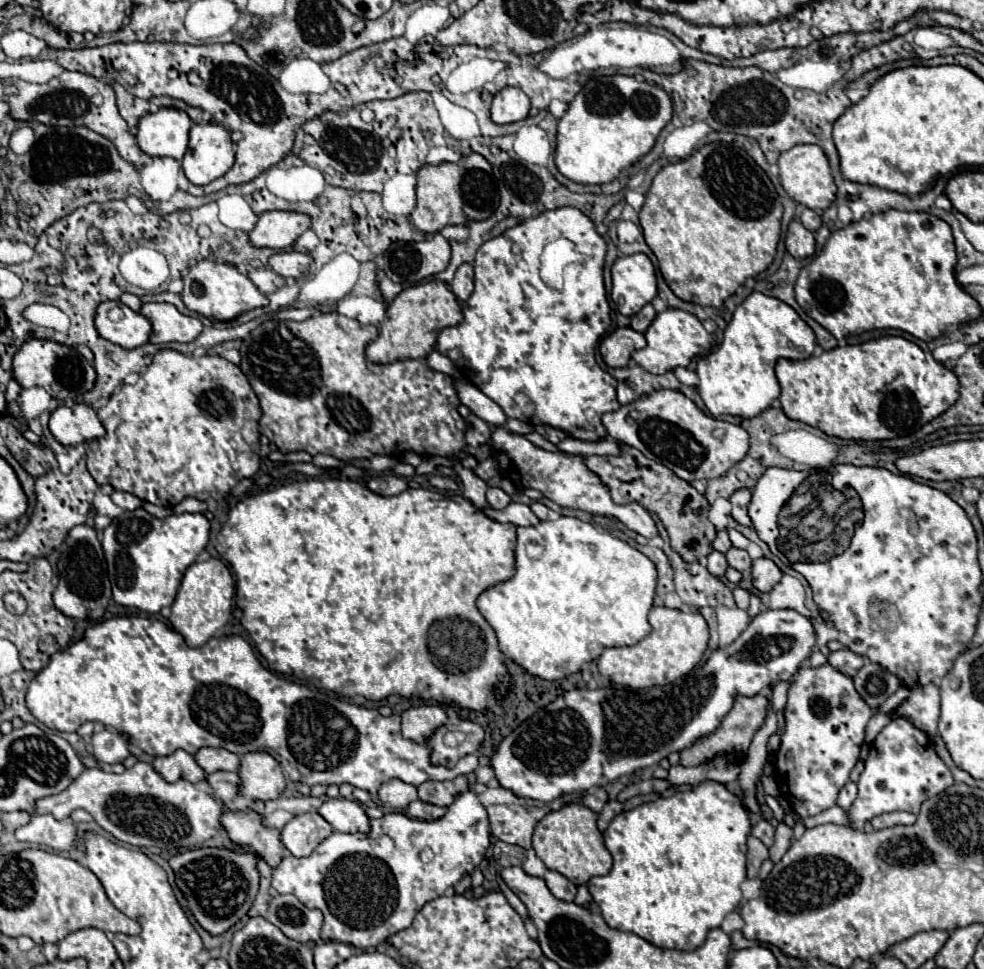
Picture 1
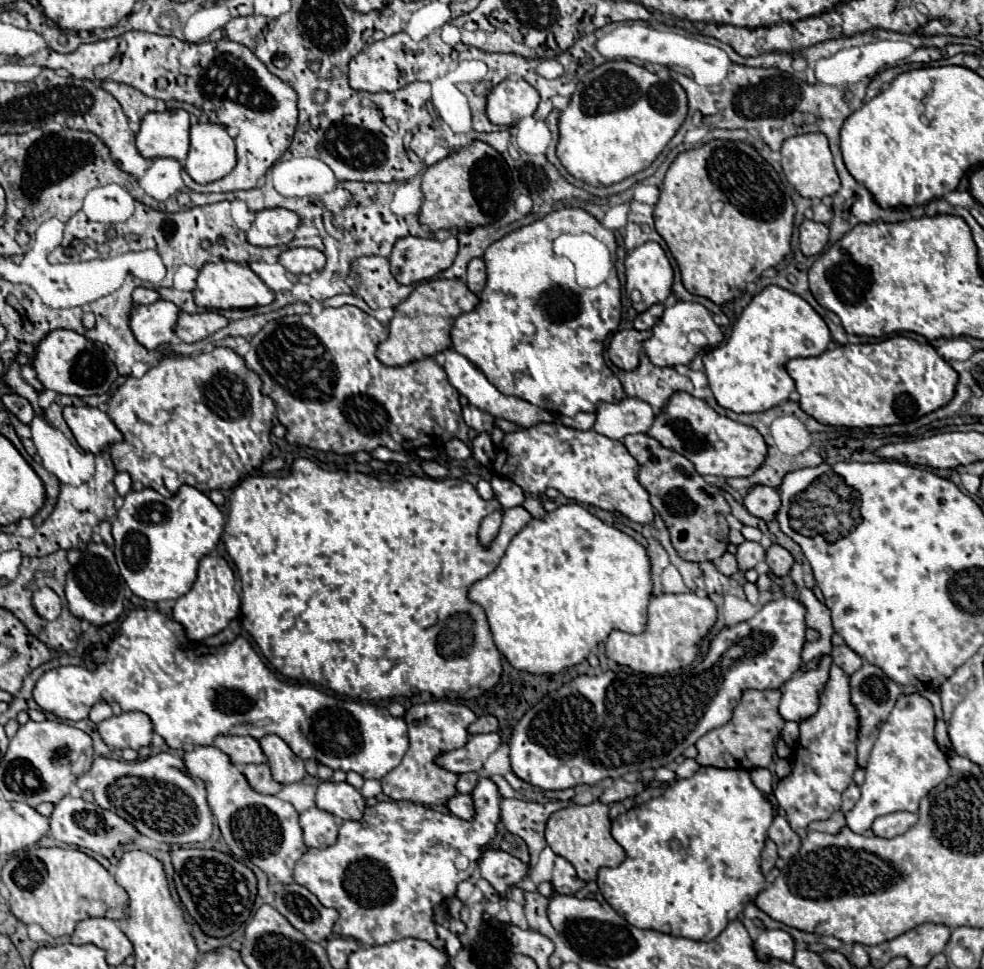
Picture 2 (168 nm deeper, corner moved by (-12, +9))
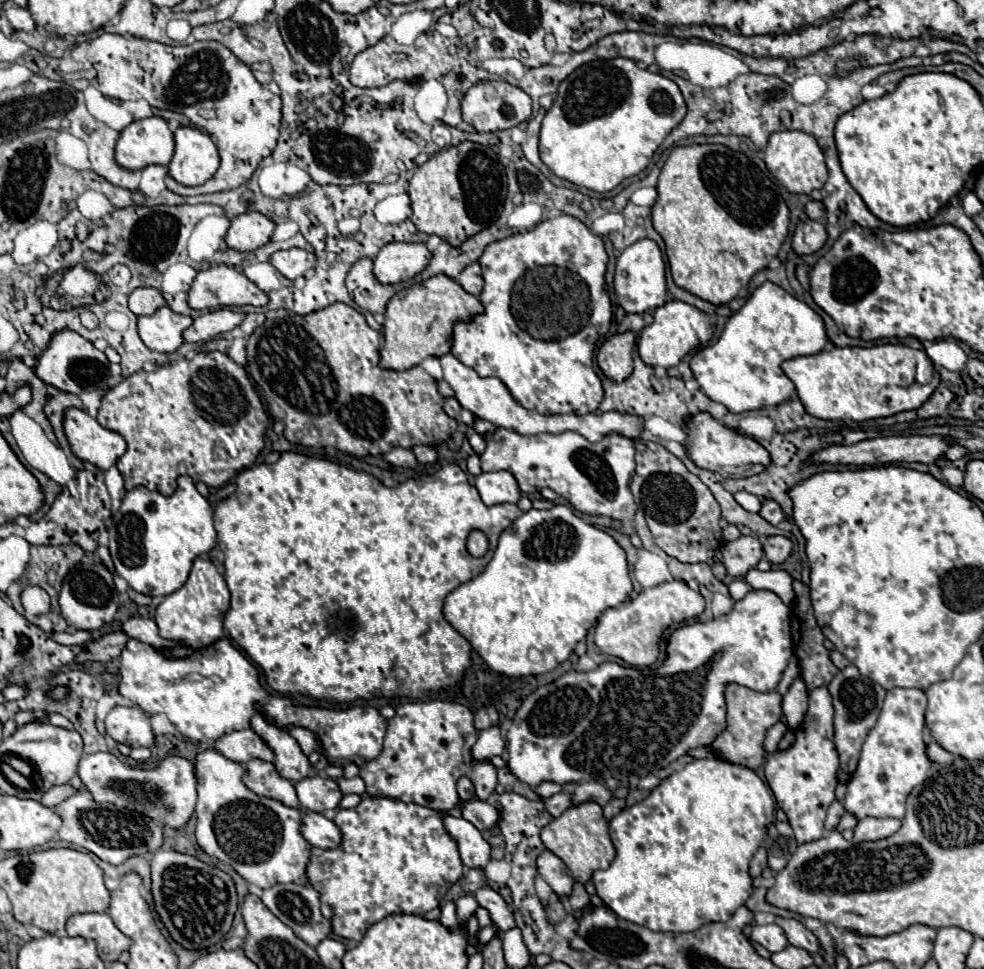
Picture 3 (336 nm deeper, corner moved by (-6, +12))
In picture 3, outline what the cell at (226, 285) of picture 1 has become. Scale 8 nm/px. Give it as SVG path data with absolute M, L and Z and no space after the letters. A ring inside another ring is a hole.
M225 264L199 270L191 290L189 306L195 310L217 310L219 306L265 306L269 302L267 294L259 290L243 272L229 268Z

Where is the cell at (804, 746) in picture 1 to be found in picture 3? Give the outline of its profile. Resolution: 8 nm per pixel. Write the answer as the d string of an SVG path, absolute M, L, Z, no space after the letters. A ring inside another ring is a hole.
M815 688L809 694L809 710L803 718L803 722L799 724L799 728L795 730L795 742L781 754L771 754L767 758L765 764L765 778L769 788L775 794L777 806L787 814L787 820L795 832L795 838L799 844L803 842L811 842L823 836L825 828L823 828L823 820L827 814L829 804L835 800L835 788L839 782L839 754L835 752L835 728L831 724L835 710L831 708L831 694L827 692L827 688Z

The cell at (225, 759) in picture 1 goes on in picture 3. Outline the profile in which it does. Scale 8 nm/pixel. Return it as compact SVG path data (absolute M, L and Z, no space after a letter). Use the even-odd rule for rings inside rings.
M251 728L249 730L237 730L237 732L231 732L227 736L221 736L215 742L215 750L221 752L223 756L235 760L235 762L241 762L241 764L245 764L253 758L273 762L273 752Z

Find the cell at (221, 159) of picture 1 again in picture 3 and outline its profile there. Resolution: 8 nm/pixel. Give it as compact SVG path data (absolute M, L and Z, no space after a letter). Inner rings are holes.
M181 126L175 130L175 154L169 162L169 176L185 186L205 184L219 168L219 152L211 136L199 128Z

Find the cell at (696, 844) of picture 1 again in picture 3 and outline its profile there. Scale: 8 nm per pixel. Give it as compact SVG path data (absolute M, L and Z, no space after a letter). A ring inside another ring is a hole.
M705 758L705 760L693 760L689 762L683 770L671 774L669 778L661 780L661 784L641 802L637 802L631 808L625 808L623 812L619 812L611 824L609 824L609 832L611 832L611 842L617 850L615 860L611 862L611 866L607 870L597 870L593 874L593 884L597 890L597 896L623 920L641 924L649 930L655 932L693 932L697 928L701 928L703 924L713 924L713 922L727 922L731 918L731 914L745 904L745 900L751 896L753 892L753 880L749 876L749 860L753 858L755 850L761 846L761 842L765 840L767 834L767 826L775 820L775 802L773 796L769 792L769 788L763 784L763 780L749 768L745 766L737 766L731 762L725 762L721 758Z

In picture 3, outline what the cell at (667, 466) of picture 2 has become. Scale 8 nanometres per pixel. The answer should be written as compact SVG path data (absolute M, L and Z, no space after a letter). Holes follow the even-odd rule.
M635 438L633 444L637 450L637 468L631 480L631 492L635 496L635 504L645 512L645 520L651 528L651 534L655 536L657 546L681 562L709 564L723 542L719 526L719 502L711 490L665 446L643 438Z

